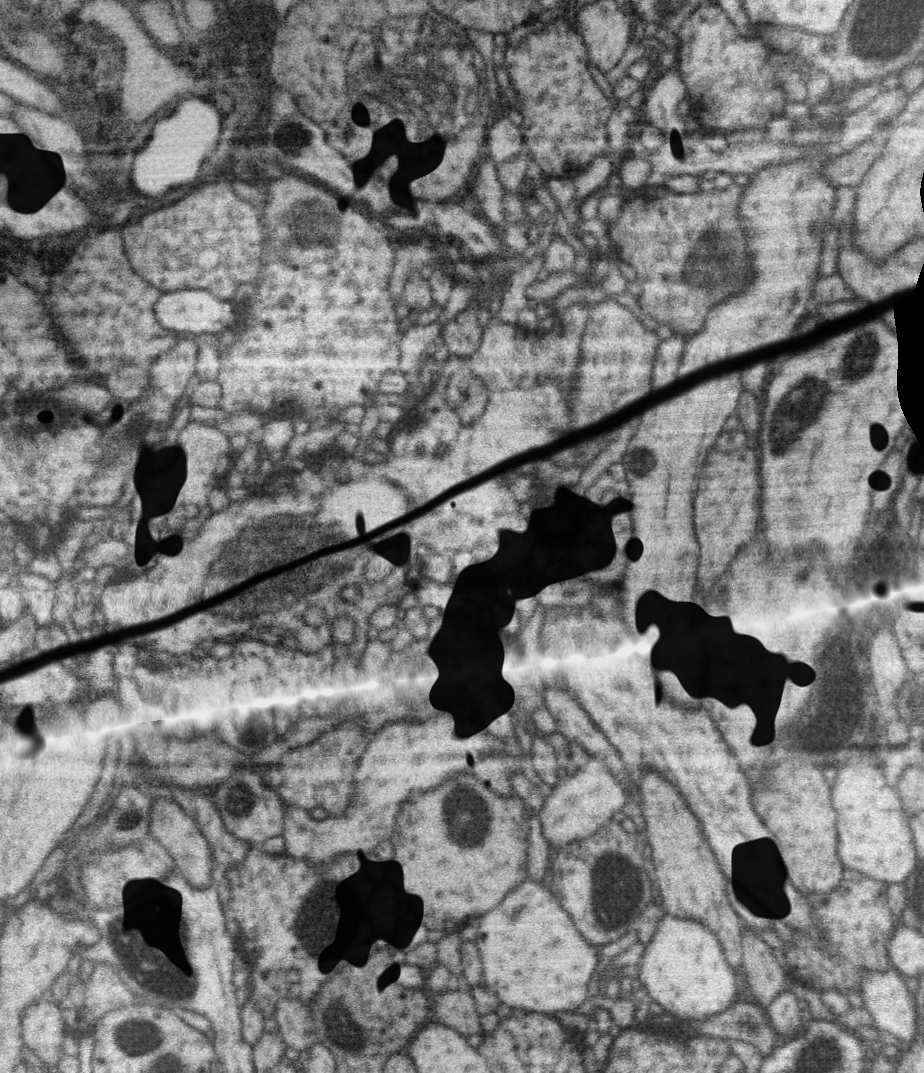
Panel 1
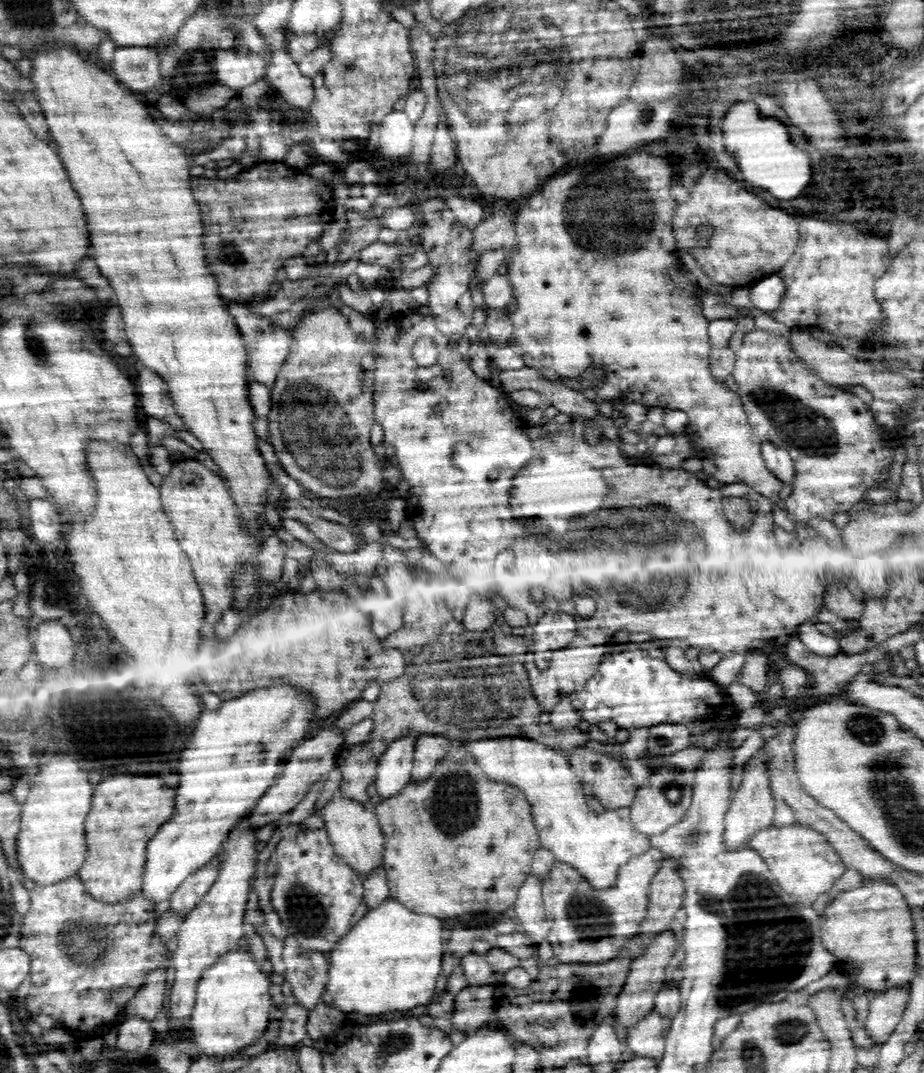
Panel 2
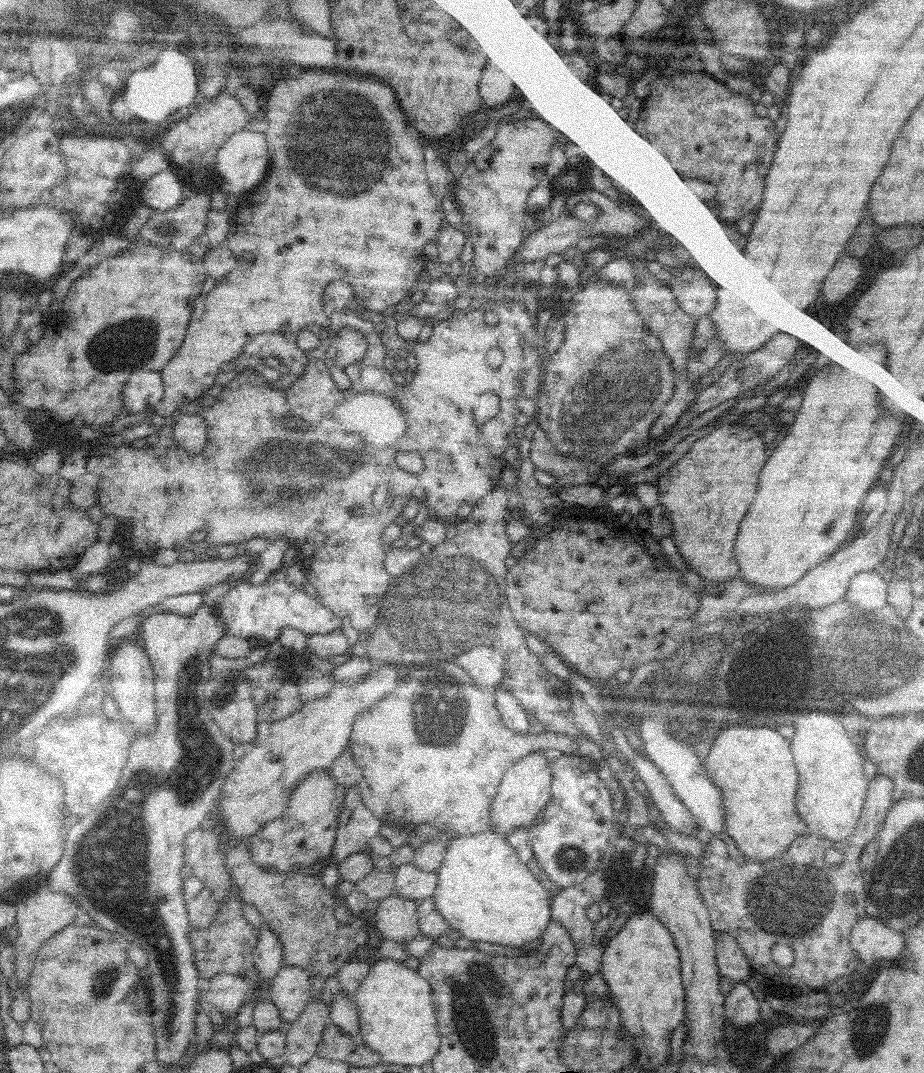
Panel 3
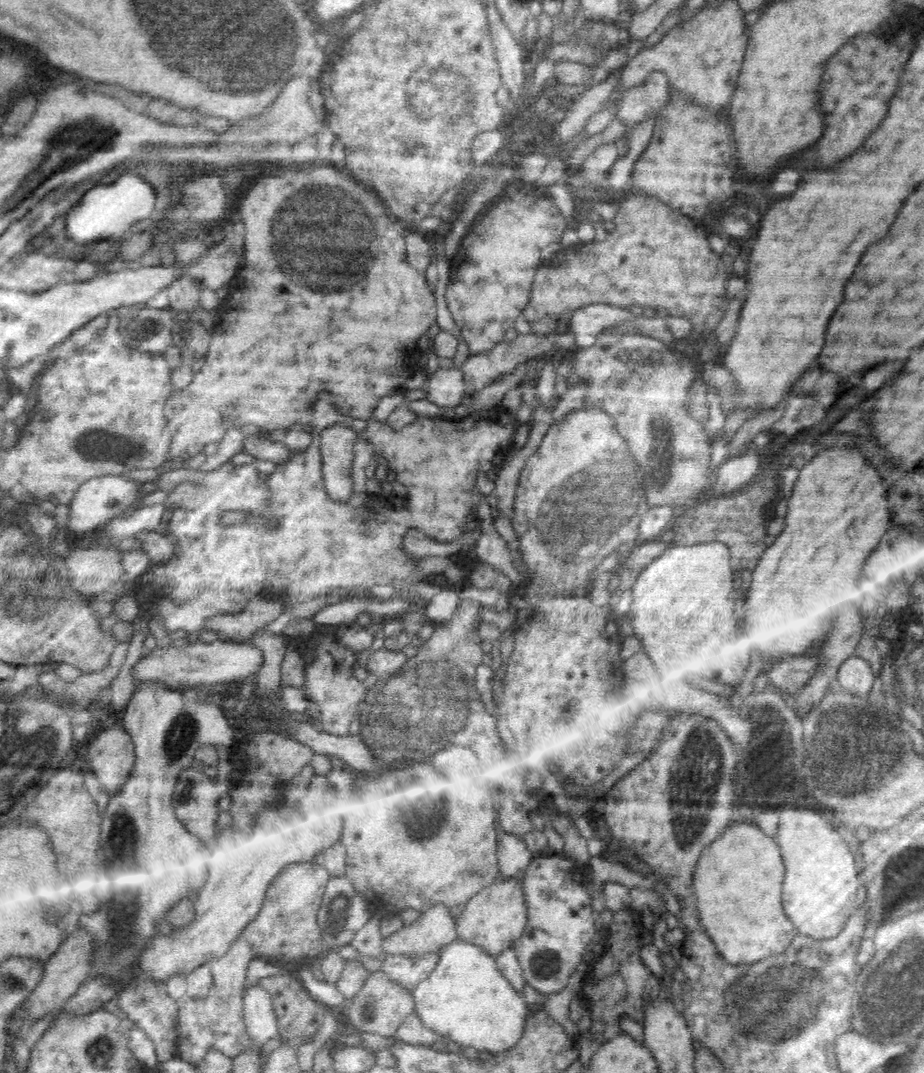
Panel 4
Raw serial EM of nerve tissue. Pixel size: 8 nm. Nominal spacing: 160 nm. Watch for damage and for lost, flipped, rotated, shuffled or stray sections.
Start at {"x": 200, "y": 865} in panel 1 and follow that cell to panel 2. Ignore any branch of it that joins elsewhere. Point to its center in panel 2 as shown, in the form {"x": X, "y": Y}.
{"x": 751, "y": 810}

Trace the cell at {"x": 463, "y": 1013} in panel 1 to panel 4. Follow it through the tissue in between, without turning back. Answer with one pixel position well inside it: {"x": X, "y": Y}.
{"x": 380, "y": 1005}

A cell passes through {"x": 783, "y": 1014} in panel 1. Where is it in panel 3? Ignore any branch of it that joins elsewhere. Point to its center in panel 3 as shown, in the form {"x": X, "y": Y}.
{"x": 742, "y": 1009}

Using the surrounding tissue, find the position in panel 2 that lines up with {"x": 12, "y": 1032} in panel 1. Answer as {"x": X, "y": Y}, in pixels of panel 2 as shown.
{"x": 907, "y": 1031}

